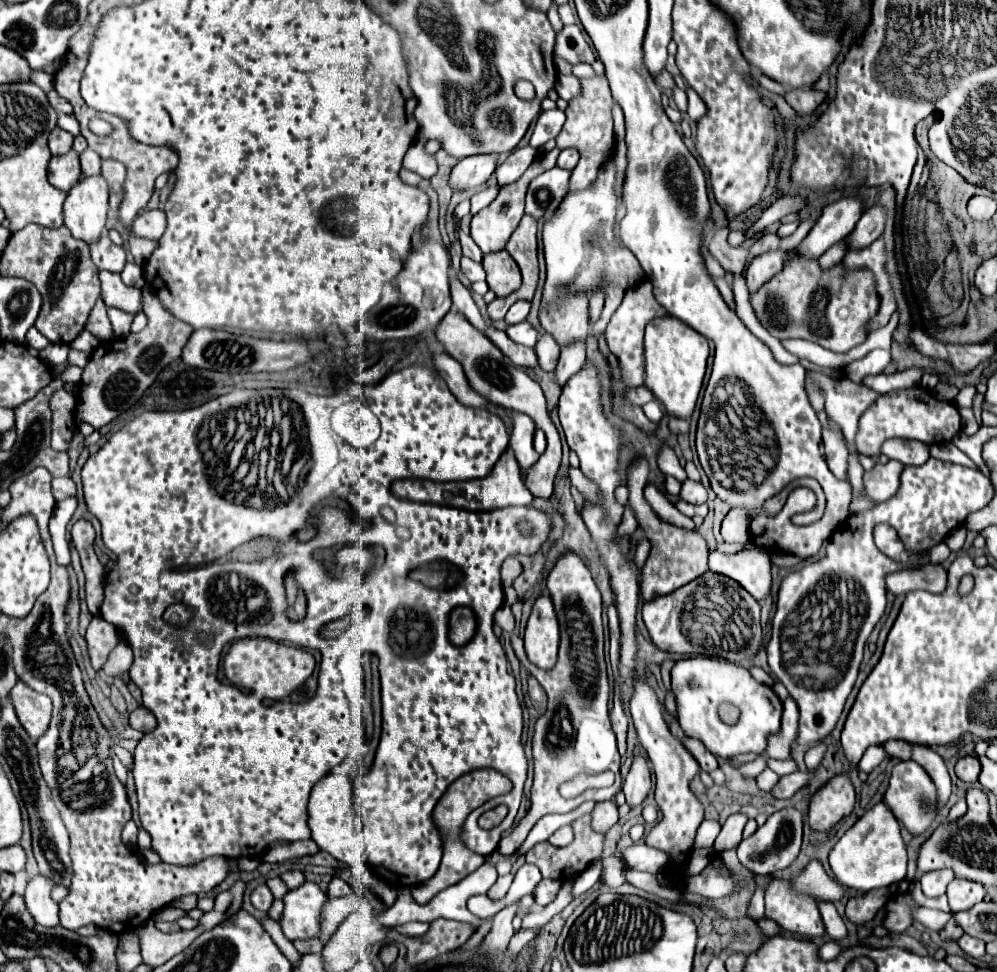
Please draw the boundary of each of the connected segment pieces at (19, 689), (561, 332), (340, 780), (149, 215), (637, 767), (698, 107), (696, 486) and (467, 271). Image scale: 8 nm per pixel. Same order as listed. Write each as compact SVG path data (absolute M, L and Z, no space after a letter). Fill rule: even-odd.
M18 680L16 690L10 692L16 716L32 740L38 740L50 726L52 702L46 694L40 694Z
M580 292L580 296L564 296L556 308L542 308L540 324L560 346L586 338L590 328L588 296L584 296L584 292Z
M330 772L324 776L310 794L308 802L308 828L312 832L312 840L320 846L320 850L332 854L336 860L354 864L360 854L362 846L360 840L356 840L356 830L354 830L354 818L356 818L356 808L354 808L354 794L352 794L352 780L348 776Z
M148 210L138 216L138 222L134 224L134 230L138 230L138 236L158 240L166 229L166 218L162 210Z
M638 752L634 754L634 762L624 780L622 792L626 794L626 802L634 808L644 802L648 790L650 790L650 766L648 766L648 760Z
M688 88L686 94L688 98L687 114L690 116L690 120L698 122L698 118L702 118L707 112L706 104L700 100L700 96L692 88Z
M686 480L682 484L682 490L680 490L680 498L690 502L690 504L704 504L706 502L706 490L700 482L694 482L694 480Z
M462 258L462 274L470 280L470 282L478 282L486 278L486 272L482 268L482 264L470 260L470 258Z

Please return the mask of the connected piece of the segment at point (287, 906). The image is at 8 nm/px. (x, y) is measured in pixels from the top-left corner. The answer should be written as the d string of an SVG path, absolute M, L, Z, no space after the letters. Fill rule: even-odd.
M304 882L300 888L288 892L283 898L284 910L281 928L290 941L317 938L320 932L318 916L328 896L314 884Z

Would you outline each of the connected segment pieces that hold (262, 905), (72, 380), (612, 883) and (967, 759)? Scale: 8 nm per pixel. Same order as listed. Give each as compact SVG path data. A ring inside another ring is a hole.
M262 884L262 886L258 886L254 892L252 892L252 904L254 904L254 908L258 908L258 910L262 910L262 912L268 912L270 910L270 906L272 906L272 902L274 902L274 896L272 896L272 892L268 890L268 886L266 884Z
M70 364L60 376L62 376L62 380L64 380L66 384L78 384L78 382L80 382L80 376L82 376L82 368Z
M606 856L602 860L602 886L608 886L608 888L618 888L626 882L624 878L624 872L626 872L626 864L620 862L618 858L614 856Z
M964 756L956 762L956 776L962 780L962 782L968 782L968 784L976 784L978 780L978 774L980 774L980 762L976 756Z

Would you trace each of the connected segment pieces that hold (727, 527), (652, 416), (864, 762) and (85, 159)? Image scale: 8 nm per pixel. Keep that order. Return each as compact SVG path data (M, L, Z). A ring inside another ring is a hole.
M732 508L726 514L722 522L722 538L728 544L744 544L746 540L750 540L750 518L742 508Z
M648 402L648 404L642 406L642 410L644 410L646 418L652 420L652 422L660 422L662 416L664 416L664 412L662 412L662 408L660 408L658 402Z
M870 746L870 748L864 752L858 768L864 770L864 772L872 772L884 758L886 758L886 750L884 750L882 746Z
M86 148L80 154L80 168L82 168L84 176L96 176L96 174L100 174L100 156L94 150Z

